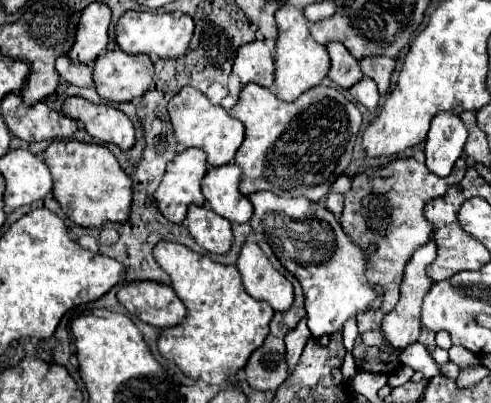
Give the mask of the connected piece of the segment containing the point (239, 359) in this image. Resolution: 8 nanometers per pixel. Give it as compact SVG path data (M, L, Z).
M178 242L156 244L154 258L170 276L172 288L188 308L188 318L182 324L160 332L160 354L176 362L186 376L204 380L206 384L224 386L246 366L250 354L260 348L268 336L268 322L272 320L274 310L244 290L236 266L212 262L208 256L200 256Z

